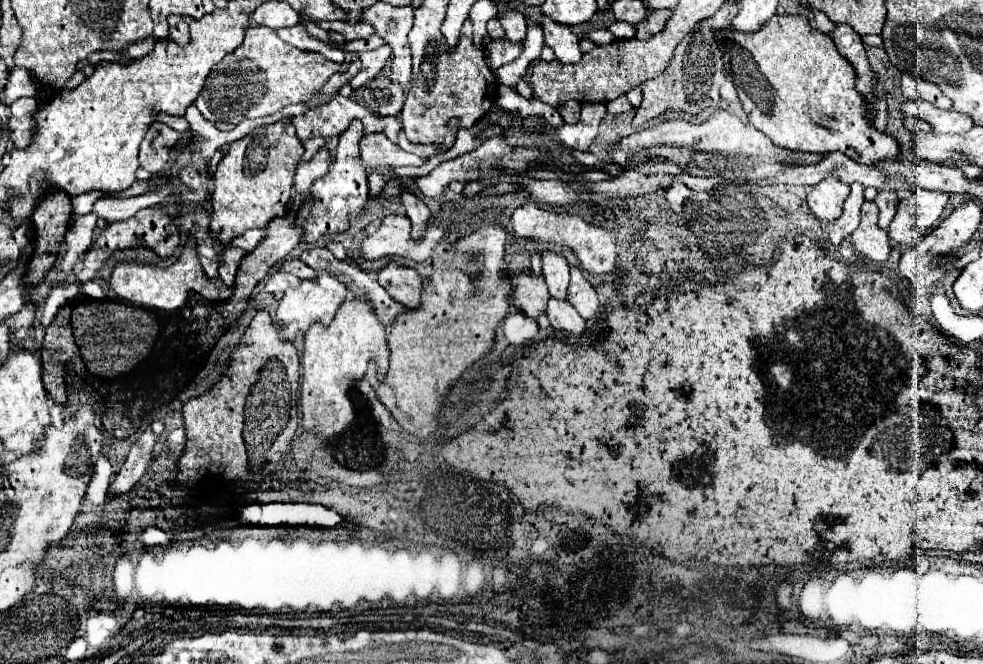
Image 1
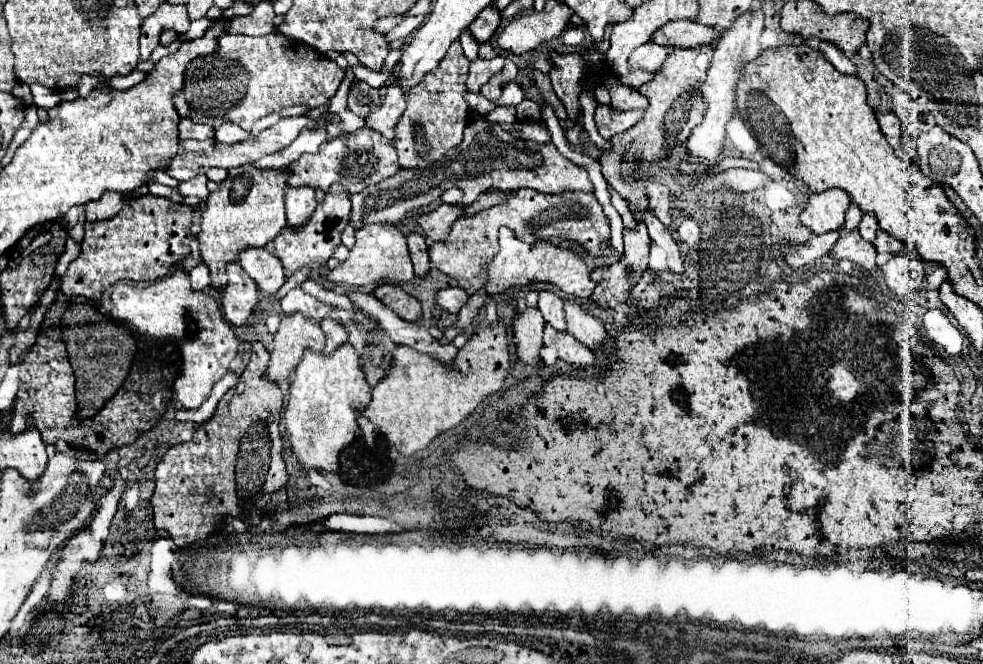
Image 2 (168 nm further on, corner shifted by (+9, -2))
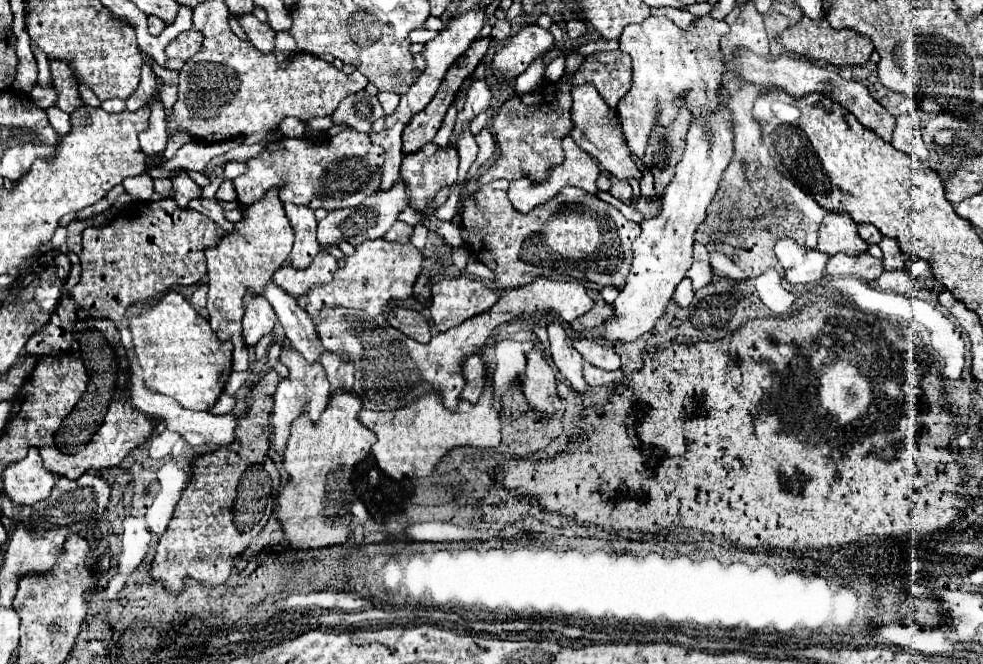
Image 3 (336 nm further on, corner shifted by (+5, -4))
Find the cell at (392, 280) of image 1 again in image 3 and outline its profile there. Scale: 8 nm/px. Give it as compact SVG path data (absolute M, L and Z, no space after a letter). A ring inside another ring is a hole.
M393 308L387 316L387 322L397 328L399 332L403 332L405 336L409 336L411 340L417 340L421 344L427 344L431 340L429 334L429 324L427 320L415 312L415 310L407 310L407 308Z

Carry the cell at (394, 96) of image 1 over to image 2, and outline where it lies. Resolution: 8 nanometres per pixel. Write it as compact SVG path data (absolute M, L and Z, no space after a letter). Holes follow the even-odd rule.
M359 82L349 92L349 110L361 118L367 118L373 108L379 106L379 92L365 82Z

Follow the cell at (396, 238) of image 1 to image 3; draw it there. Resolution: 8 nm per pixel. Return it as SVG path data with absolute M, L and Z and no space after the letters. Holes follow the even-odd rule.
M383 238L367 240L355 246L355 254L345 260L345 268L335 272L335 278L327 286L315 286L307 292L307 304L303 310L307 316L317 322L319 312L327 306L357 308L369 316L381 314L391 302L407 300L413 294L413 284L421 272L421 254L413 246L403 246L397 242L387 242Z

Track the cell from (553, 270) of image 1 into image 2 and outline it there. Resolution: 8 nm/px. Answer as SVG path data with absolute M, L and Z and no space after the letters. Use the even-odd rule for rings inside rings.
M541 290L539 292L539 310L545 318L545 322L549 322L555 330L565 330L565 316L563 316L563 300L549 292L549 290Z

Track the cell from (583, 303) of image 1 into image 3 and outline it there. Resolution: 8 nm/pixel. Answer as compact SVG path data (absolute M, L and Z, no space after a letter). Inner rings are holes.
M583 338L583 340L575 340L573 342L575 350L583 356L585 362L589 362L591 366L597 366L601 370L617 370L619 368L619 356L615 354L613 348L609 346L601 346L597 344L593 338Z

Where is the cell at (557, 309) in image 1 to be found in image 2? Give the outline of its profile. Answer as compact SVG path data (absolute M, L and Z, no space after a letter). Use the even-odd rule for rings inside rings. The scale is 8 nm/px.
M545 324L543 342L545 342L545 346L553 346L557 350L559 358L575 368L593 368L595 366L593 352L585 344L579 344L575 338L571 338L569 332L555 332L555 328L551 328L551 324Z

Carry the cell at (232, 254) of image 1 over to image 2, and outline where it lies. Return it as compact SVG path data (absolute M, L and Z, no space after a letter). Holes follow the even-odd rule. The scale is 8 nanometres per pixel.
M227 264L229 282L221 288L221 306L225 318L239 326L253 312L257 304L257 284L239 264Z

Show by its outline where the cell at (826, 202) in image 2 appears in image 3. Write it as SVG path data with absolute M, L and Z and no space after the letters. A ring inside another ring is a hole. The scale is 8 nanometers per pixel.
M831 212L825 216L825 220L821 222L821 228L819 228L819 244L817 244L817 250L819 252L825 252L829 256L835 256L839 252L843 254L863 254L869 250L867 242L863 242L857 234L857 224L851 220L851 216L847 214L837 214L837 212Z

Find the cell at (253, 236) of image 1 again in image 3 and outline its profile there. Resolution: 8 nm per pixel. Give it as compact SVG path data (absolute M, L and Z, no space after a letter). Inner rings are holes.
M269 282L265 286L265 298L273 306L289 344L299 354L303 354L307 362L317 362L323 354L323 346L319 344L315 324L307 318L307 314L303 314L305 310L301 310L299 302L285 294L275 282Z

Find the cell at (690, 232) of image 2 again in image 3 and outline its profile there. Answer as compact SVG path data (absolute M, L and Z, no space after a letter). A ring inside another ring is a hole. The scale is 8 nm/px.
M695 242L693 246L693 266L687 270L687 278L691 278L693 282L693 292L713 282L713 272L709 266L709 252L699 242Z

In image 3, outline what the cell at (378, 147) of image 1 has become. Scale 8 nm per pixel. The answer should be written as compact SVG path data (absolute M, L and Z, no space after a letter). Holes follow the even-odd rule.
M343 130L335 136L329 138L281 138L279 142L267 144L255 158L247 162L247 172L233 178L233 186L237 192L237 202L241 206L251 206L255 204L267 190L273 186L279 188L279 198L281 202L293 202L297 206L307 206L311 210L325 208L325 210L339 210L339 208L349 208L349 206L359 206L365 196L373 194L379 186L381 180L381 166L383 166L383 148L371 144L367 134L361 132L349 132Z

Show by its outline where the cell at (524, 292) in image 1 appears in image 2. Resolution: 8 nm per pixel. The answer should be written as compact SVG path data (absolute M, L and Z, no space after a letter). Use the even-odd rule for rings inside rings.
M537 306L525 308L523 312L515 312L513 318L513 334L517 344L517 354L525 364L539 364L539 348L543 346L543 326L545 320Z

